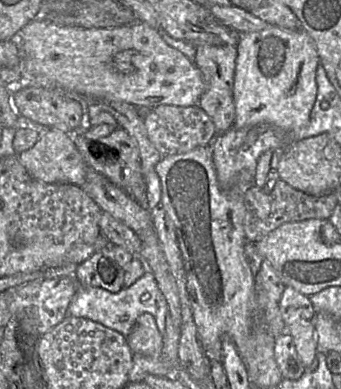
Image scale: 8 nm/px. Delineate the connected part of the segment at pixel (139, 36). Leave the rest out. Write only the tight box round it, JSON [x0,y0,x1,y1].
[17,19,205,108]

